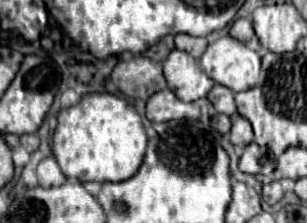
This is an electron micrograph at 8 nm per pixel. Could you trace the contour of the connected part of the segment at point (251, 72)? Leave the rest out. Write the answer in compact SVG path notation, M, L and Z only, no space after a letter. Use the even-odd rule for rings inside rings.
M223 35L209 43L201 57L201 69L219 85L233 91L245 91L257 83L261 69L259 53L251 51L239 39Z

